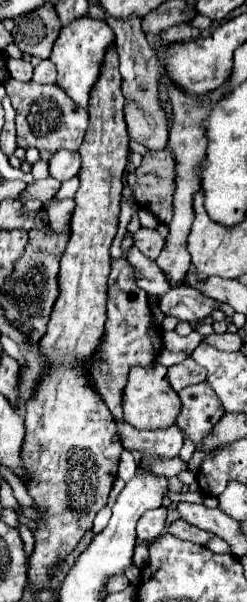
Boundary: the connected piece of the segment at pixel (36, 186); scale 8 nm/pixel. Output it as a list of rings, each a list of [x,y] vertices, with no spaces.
[[[44,178],[44,180],[38,180],[38,182],[34,182],[32,186],[28,186],[26,190],[24,190],[24,194],[20,196],[20,200],[22,202],[26,202],[26,200],[32,200],[32,198],[38,198],[40,202],[46,202],[46,200],[50,200],[50,198],[54,198],[56,196],[56,192],[60,190],[60,182],[58,180],[54,180],[54,178]]]

